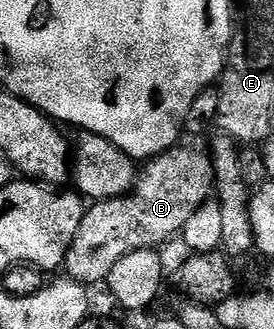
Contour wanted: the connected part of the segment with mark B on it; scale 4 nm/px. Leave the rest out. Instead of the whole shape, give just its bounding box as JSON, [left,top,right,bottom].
[64,146,215,286]

